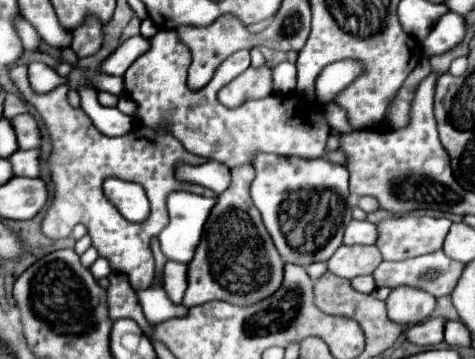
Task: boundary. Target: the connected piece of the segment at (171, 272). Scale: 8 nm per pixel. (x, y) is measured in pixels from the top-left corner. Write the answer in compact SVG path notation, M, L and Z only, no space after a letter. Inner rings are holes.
M167 261L163 273L163 289L173 303L182 303L183 293L187 289L187 265Z

